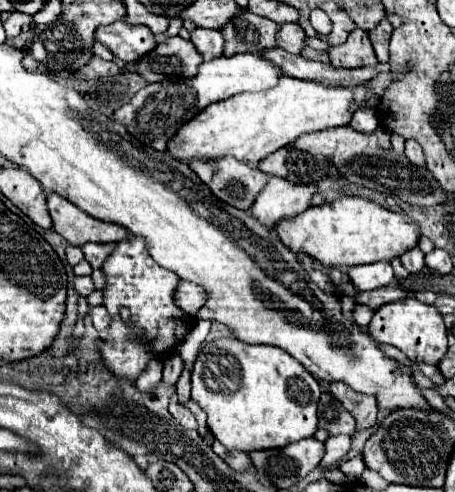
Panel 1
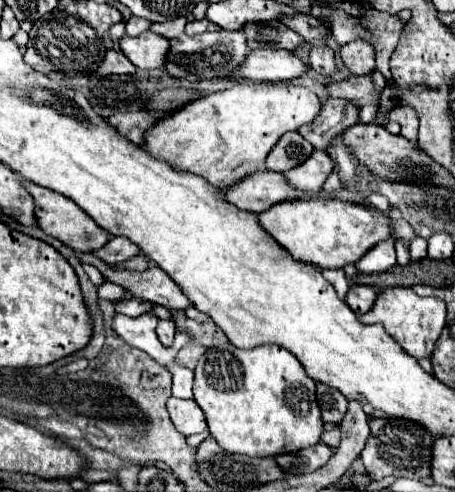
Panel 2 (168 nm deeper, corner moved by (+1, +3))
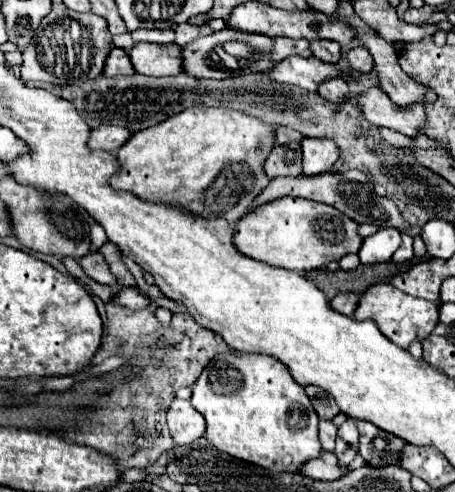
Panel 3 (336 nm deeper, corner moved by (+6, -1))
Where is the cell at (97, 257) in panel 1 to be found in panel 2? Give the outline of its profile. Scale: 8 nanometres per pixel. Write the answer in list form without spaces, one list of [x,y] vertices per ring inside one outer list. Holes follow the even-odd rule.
[[[111,237],[107,245],[103,245],[101,249],[97,249],[93,253],[105,263],[119,263],[119,261],[127,261],[127,259],[139,255],[141,249],[135,243],[131,243],[127,237]]]

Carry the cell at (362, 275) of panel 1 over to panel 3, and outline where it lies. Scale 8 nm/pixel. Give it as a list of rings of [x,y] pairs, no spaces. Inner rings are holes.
[[[378,229],[376,235],[370,235],[362,241],[358,257],[362,263],[382,263],[388,261],[398,247],[400,247],[400,231]]]

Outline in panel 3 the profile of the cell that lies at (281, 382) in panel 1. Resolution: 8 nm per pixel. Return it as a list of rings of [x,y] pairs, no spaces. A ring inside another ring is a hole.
[[[216,355],[192,385],[192,407],[206,419],[206,439],[220,451],[270,469],[300,473],[300,467],[320,457],[318,415],[288,369],[268,355]]]

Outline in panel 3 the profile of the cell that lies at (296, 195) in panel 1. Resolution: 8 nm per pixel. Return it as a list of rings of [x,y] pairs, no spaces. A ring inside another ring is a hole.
[[[306,137],[302,141],[304,153],[304,175],[318,175],[332,171],[332,165],[338,161],[340,151],[332,139],[314,139]]]

